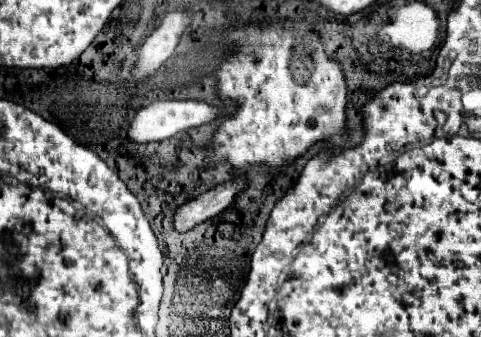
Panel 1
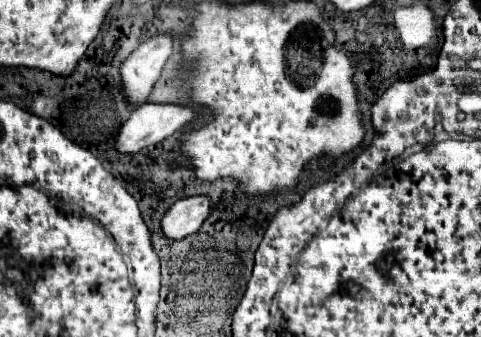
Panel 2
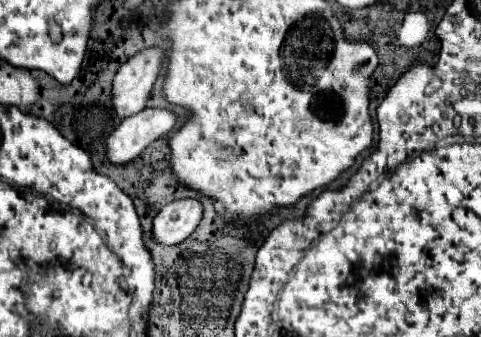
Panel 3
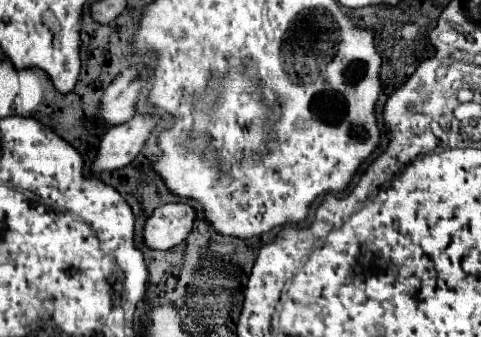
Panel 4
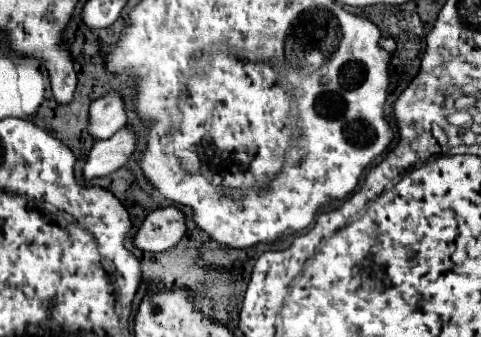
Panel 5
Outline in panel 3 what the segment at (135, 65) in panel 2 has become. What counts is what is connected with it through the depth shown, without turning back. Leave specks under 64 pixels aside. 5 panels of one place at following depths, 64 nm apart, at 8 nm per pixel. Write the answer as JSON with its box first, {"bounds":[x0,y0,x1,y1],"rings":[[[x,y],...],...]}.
{"bounds":[112,48,162,118],"rings":[[[148,48],[120,66],[112,82],[112,110],[118,118],[128,118],[144,108],[160,72],[160,62],[162,50]]]}

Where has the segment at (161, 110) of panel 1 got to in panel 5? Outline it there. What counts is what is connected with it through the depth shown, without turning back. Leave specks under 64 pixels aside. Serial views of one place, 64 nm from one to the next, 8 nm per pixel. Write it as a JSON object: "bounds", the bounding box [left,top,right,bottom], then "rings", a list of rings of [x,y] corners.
{"bounds":[82,128,136,180],"rings":[[[130,128],[118,130],[112,138],[96,142],[86,158],[82,176],[84,180],[94,180],[100,176],[108,176],[122,168],[132,156],[136,146],[136,136]]]}

